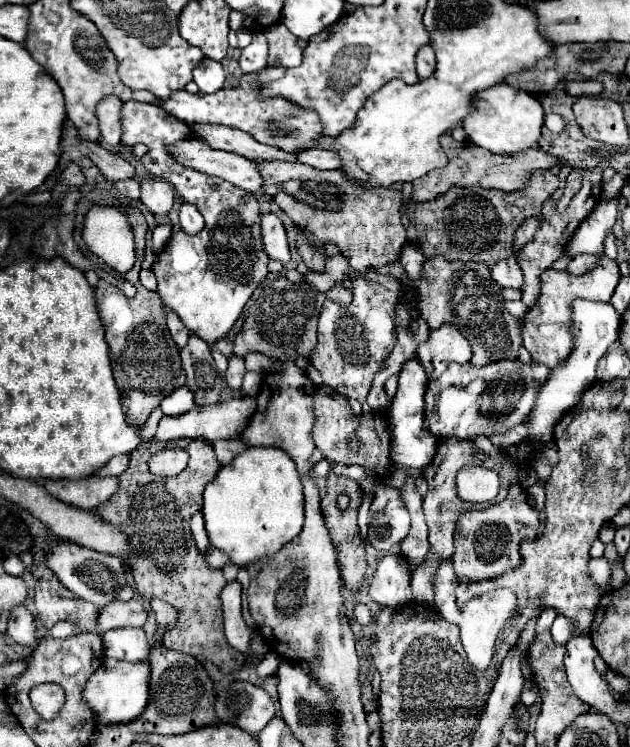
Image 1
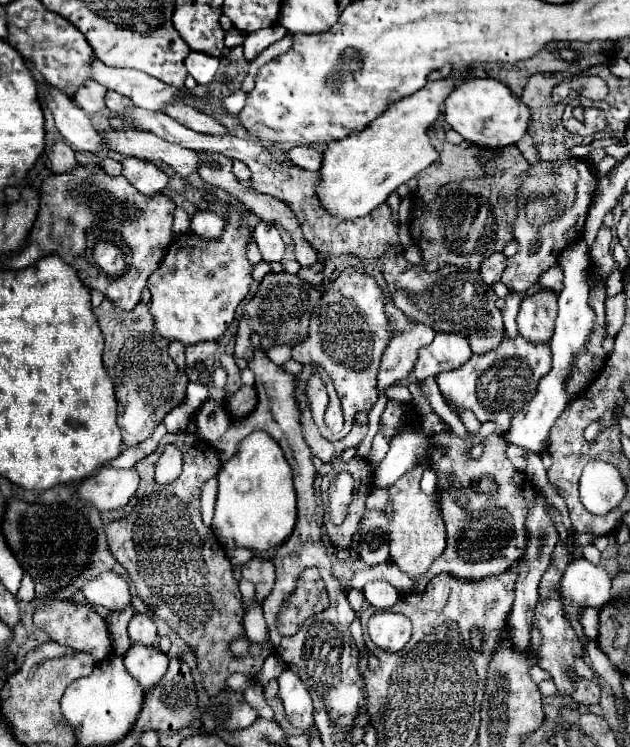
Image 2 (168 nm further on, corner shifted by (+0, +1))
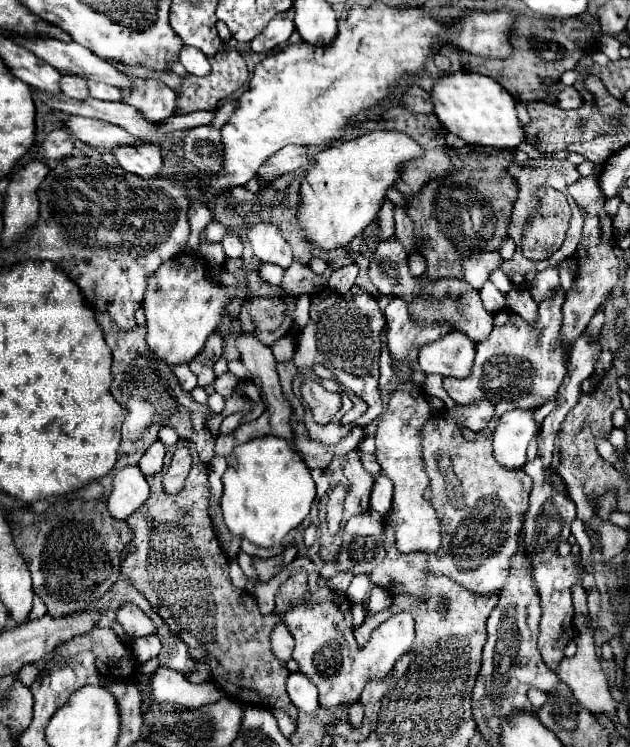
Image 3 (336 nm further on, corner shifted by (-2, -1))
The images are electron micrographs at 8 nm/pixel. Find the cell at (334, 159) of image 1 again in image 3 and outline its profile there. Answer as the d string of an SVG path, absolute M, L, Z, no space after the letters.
M285 146L263 162L263 166L257 170L257 176L261 176L265 182L273 182L273 178L299 168L309 168L309 164L311 160L305 146Z

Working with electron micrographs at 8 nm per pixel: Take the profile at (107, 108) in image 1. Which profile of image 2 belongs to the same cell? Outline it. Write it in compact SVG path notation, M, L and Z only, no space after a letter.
M87 80L87 84L83 84L83 88L79 88L79 92L75 92L73 100L85 112L97 114L105 106L105 92L107 92L107 88L103 88L101 84L97 84L95 80Z

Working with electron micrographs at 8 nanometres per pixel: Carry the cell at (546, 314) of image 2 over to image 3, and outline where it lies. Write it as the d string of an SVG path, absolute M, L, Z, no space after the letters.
M511 286L511 290L507 292L507 306L519 314L525 322L535 324L537 316L539 316L539 306L537 302L533 302L531 294L527 288L519 288L519 286Z

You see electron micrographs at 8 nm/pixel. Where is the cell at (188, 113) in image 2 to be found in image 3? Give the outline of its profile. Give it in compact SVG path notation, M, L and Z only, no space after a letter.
M133 80L133 82L135 90L123 92L123 102L141 110L145 118L153 118L153 122L167 120L177 114L177 94L163 82L155 80Z

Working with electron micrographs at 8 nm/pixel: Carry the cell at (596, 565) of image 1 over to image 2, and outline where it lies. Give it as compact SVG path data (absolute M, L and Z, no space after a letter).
M585 558L573 560L561 580L563 598L575 606L589 604L595 608L601 608L611 600L611 580L609 574L597 566L591 564Z

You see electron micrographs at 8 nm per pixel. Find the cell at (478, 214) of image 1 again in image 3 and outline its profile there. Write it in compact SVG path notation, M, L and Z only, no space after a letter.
M463 146L459 150L449 150L449 156L457 172L453 176L437 178L425 184L425 188L419 194L407 198L407 214L415 224L417 250L423 254L427 262L425 274L429 278L459 278L463 272L463 258L473 256L471 254L473 246L477 250L475 254L499 250L503 240L507 238L509 216L511 216L513 202L517 198L517 182L507 172L507 164L515 162L513 150L497 150L489 146Z

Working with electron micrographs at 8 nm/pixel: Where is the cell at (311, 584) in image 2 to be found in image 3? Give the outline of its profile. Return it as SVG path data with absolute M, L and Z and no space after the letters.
M193 450L193 466L185 480L185 488L177 494L165 494L161 486L161 474L149 476L147 482L151 486L151 494L145 504L135 510L127 524L133 530L133 540L125 548L121 556L121 576L125 576L139 592L145 594L151 608L165 620L173 634L177 634L189 648L189 654L195 662L205 662L211 666L211 682L221 686L229 696L239 698L245 704L263 704L271 708L285 710L293 720L297 720L299 710L289 702L285 694L285 682L289 670L285 662L281 662L271 650L271 632L275 624L281 620L277 614L263 616L257 610L257 602L249 592L235 590L229 578L229 560L219 546L215 536L209 512L207 512L207 496L209 496L209 482L207 482L207 466L199 460L197 452Z

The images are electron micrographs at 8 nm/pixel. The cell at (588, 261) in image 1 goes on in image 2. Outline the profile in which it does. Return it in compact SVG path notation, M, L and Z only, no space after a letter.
M557 264L551 266L547 272L541 274L539 284L541 284L541 288L547 288L547 290L559 294L563 290L563 272L561 272L561 268Z

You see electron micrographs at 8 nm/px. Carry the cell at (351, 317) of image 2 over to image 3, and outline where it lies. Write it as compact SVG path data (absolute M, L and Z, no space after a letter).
M354 285L346 294L335 294L330 289L321 290L311 296L311 320L301 332L301 340L295 348L293 362L305 376L311 376L313 364L323 364L333 372L337 382L351 390L355 396L363 398L367 412L357 418L357 424L371 424L381 412L379 396L379 356L381 356L381 332L385 326L385 316L381 314L379 302L369 292L363 292Z

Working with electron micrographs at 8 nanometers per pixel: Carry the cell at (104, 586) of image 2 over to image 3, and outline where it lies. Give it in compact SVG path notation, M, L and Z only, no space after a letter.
M125 604L115 612L117 622L125 628L125 632L131 638L139 638L139 636L149 636L149 634L157 634L155 624L133 604Z

